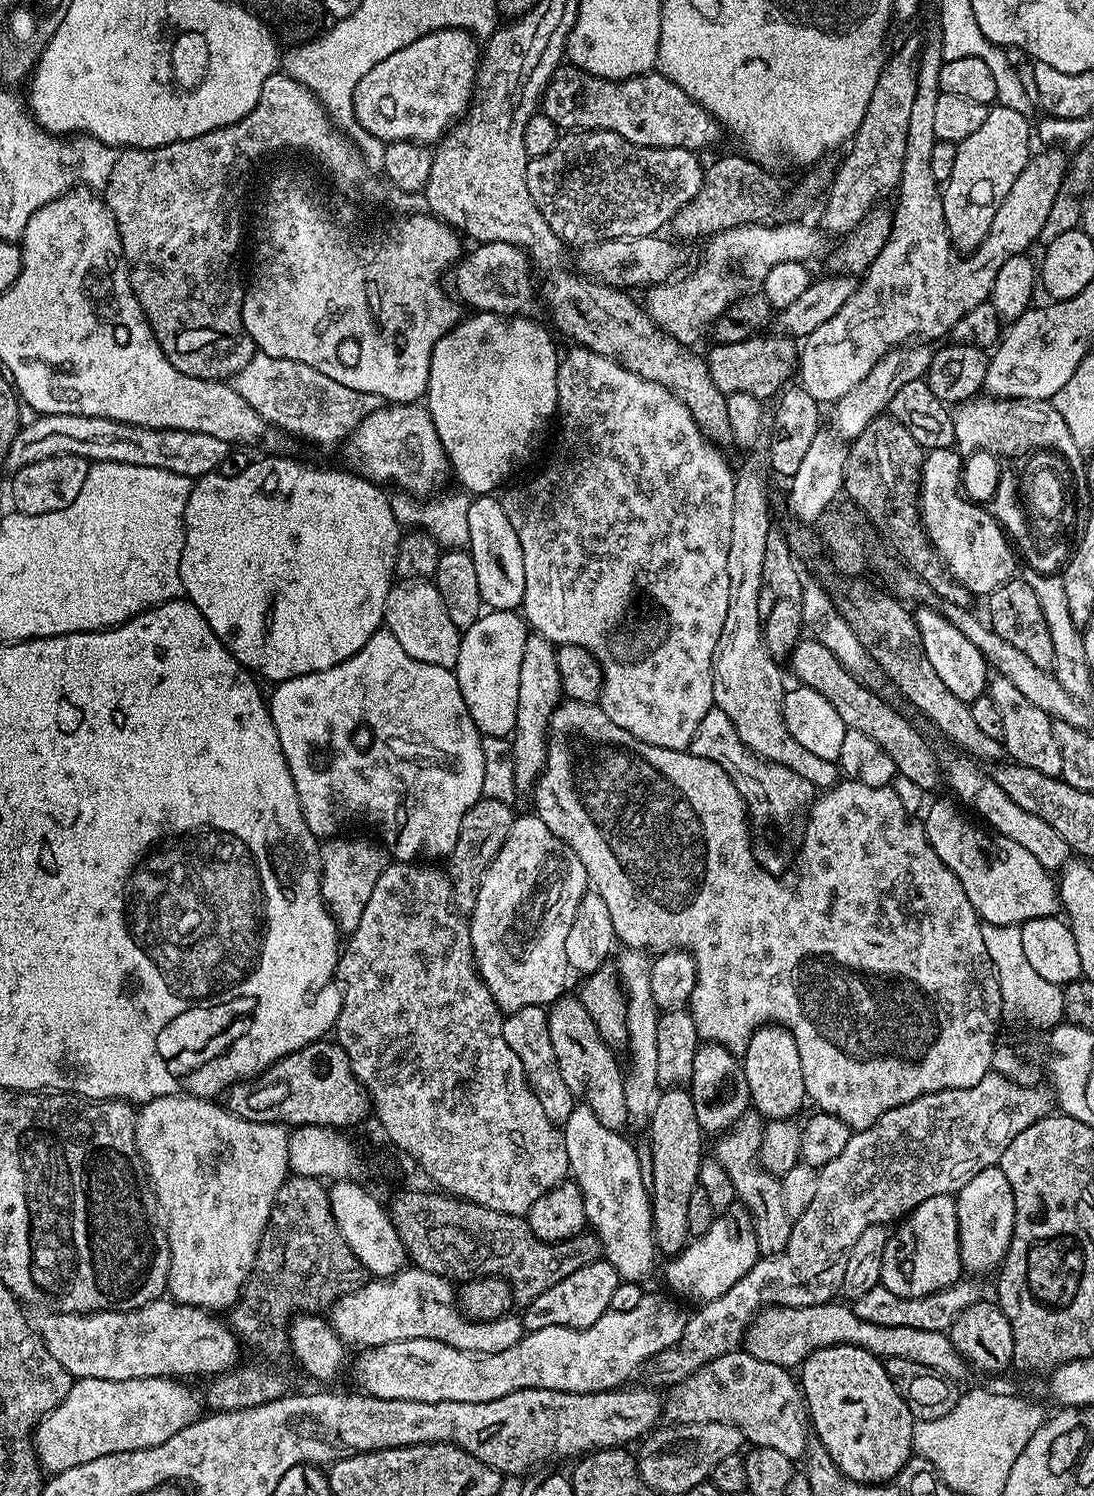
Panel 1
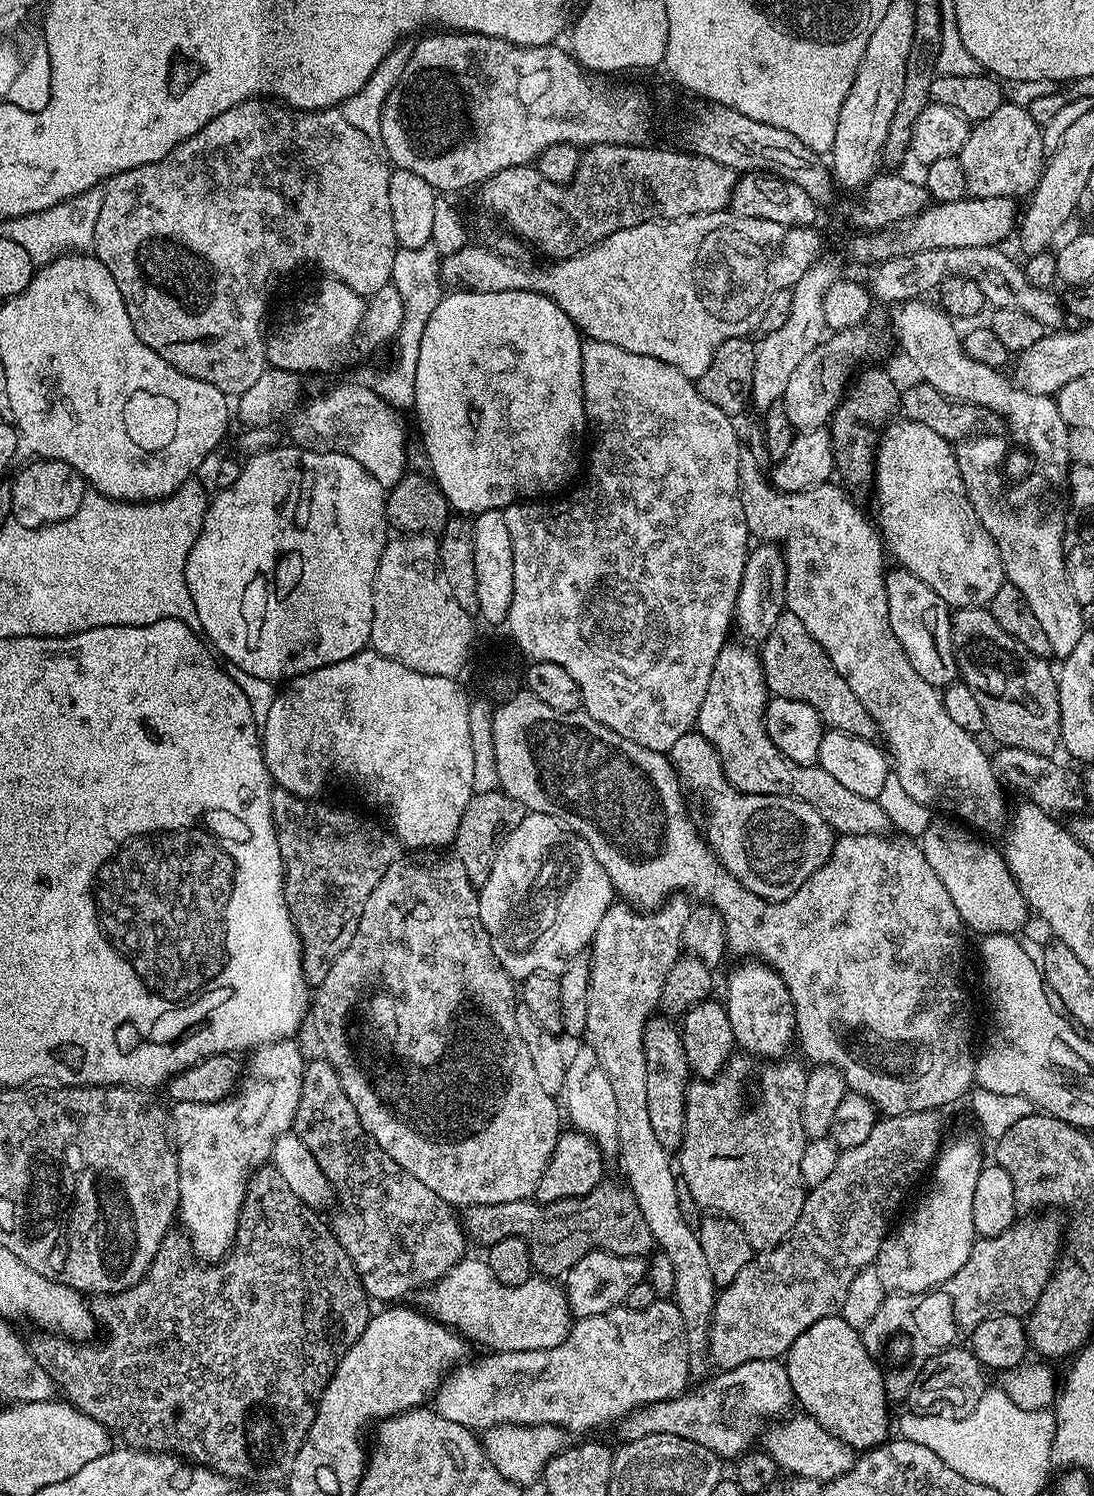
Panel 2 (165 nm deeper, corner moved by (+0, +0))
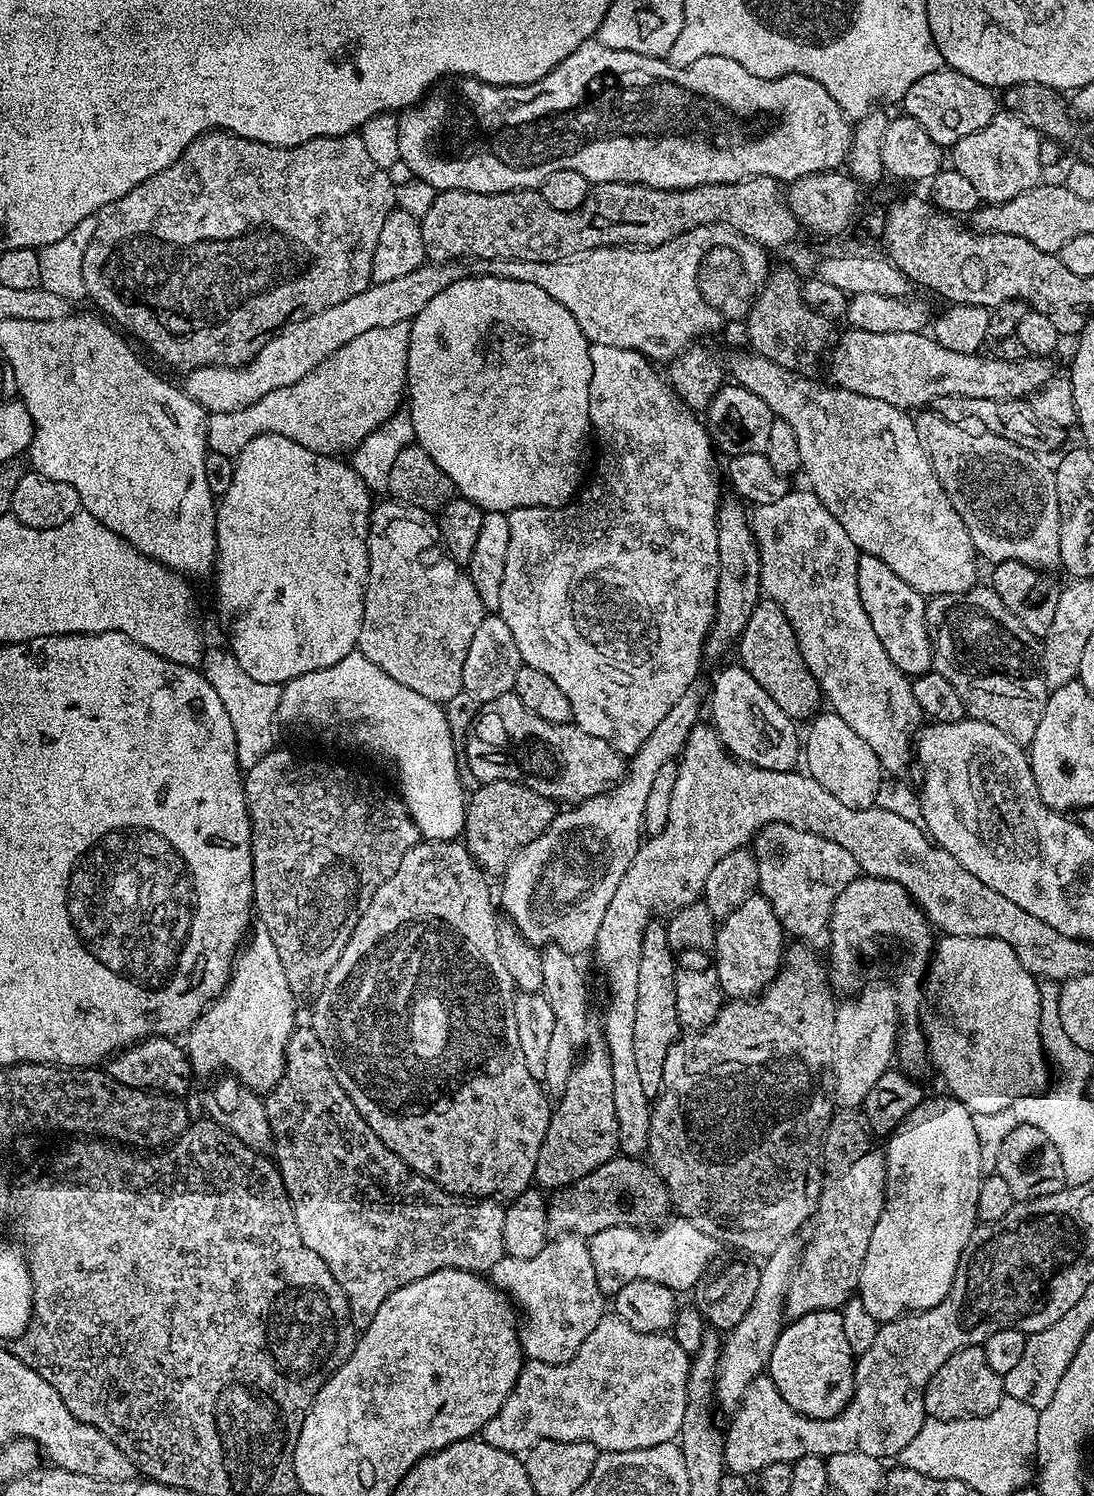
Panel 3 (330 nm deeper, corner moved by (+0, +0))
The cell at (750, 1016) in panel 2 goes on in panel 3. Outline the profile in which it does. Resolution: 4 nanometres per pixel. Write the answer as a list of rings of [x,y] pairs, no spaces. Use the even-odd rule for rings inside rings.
[[[759,894],[748,896],[746,902],[738,906],[738,910],[734,910],[719,921],[716,930],[714,967],[725,997],[759,996],[770,981],[780,973],[785,947],[786,933],[784,927],[778,922],[770,902]]]

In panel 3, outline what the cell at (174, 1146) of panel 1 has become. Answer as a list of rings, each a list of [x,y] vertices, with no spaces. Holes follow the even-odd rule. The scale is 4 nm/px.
[[[263,930],[257,932],[257,936],[252,941],[249,939],[239,949],[232,965],[232,975],[228,978],[228,985],[224,987],[224,993],[217,1000],[213,1000],[188,1029],[186,1048],[192,1054],[200,1052],[200,1060],[206,1067],[224,1068],[220,1070],[235,1076],[253,1092],[267,1094],[284,1077],[286,1046],[290,1042],[290,1034],[298,1026],[296,1020],[298,1000],[293,996],[286,982],[286,970],[282,970],[282,958],[278,958],[278,950],[274,950],[274,942],[270,942],[267,932]]]

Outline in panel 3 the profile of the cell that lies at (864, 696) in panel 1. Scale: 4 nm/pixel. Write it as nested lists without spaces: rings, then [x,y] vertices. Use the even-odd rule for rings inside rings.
[[[762,598],[756,603],[738,637],[739,643],[739,663],[748,671],[750,678],[754,678],[754,682],[758,682],[758,686],[762,686],[762,690],[766,690],[766,694],[770,694],[770,698],[774,698],[774,702],[786,710],[791,720],[808,722],[821,711],[820,684],[814,674],[810,674],[800,653],[798,638],[778,602]]]

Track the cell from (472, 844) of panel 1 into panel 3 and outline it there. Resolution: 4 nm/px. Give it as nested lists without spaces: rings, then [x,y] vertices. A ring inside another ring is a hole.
[[[489,780],[481,783],[467,797],[464,809],[464,830],[462,843],[472,855],[472,860],[485,873],[503,873],[512,855],[526,846],[555,818],[558,808],[553,801],[530,790],[524,784],[509,780]]]

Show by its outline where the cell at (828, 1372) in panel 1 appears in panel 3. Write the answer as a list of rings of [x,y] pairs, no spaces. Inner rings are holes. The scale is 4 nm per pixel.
[[[827,1308],[795,1317],[781,1332],[766,1372],[794,1411],[815,1420],[837,1416],[856,1391],[856,1360],[842,1327],[842,1311]]]

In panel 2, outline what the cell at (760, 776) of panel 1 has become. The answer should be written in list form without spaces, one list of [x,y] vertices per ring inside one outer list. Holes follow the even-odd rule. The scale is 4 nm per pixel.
[[[693,730],[686,734],[682,734],[682,738],[678,738],[678,742],[674,742],[674,746],[666,755],[668,759],[672,761],[672,765],[676,767],[676,771],[679,772],[681,781],[683,781],[687,787],[689,784],[690,787],[697,788],[697,790],[704,795],[704,808],[708,811],[708,832],[706,828],[708,846],[715,852],[716,857],[722,862],[722,866],[726,866],[726,870],[729,874],[731,874],[731,876],[736,876],[738,882],[742,882],[742,886],[746,886],[746,890],[750,890],[754,894],[758,894],[767,900],[785,900],[786,898],[790,898],[790,894],[794,894],[794,890],[798,890],[798,886],[802,886],[802,882],[806,882],[806,878],[810,878],[810,874],[814,874],[814,870],[818,870],[832,857],[834,833],[822,818],[822,814],[818,814],[818,810],[814,810],[814,806],[810,806],[806,802],[802,802],[793,796],[771,796],[770,794],[740,792],[727,778],[725,778],[724,771],[722,770],[722,762],[718,758],[714,746],[700,732]]]

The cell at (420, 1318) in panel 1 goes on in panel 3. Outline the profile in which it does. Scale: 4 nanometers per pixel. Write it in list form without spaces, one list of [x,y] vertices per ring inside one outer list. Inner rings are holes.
[[[571,1234],[557,1235],[555,1238],[549,1239],[548,1244],[542,1246],[542,1251],[539,1254],[534,1254],[534,1258],[514,1258],[513,1256],[505,1254],[501,1260],[494,1262],[490,1273],[490,1283],[500,1289],[512,1301],[513,1305],[518,1309],[519,1315],[522,1317],[522,1323],[518,1328],[520,1334],[520,1349],[524,1351],[525,1357],[528,1360],[537,1360],[538,1362],[546,1362],[547,1364],[568,1364],[578,1354],[582,1342],[586,1342],[586,1338],[590,1338],[590,1334],[596,1329],[600,1319],[606,1315],[606,1308],[604,1308],[606,1297],[598,1286],[598,1278],[594,1278],[594,1258],[591,1257],[591,1252],[588,1249],[588,1240],[582,1236],[574,1236]]]

